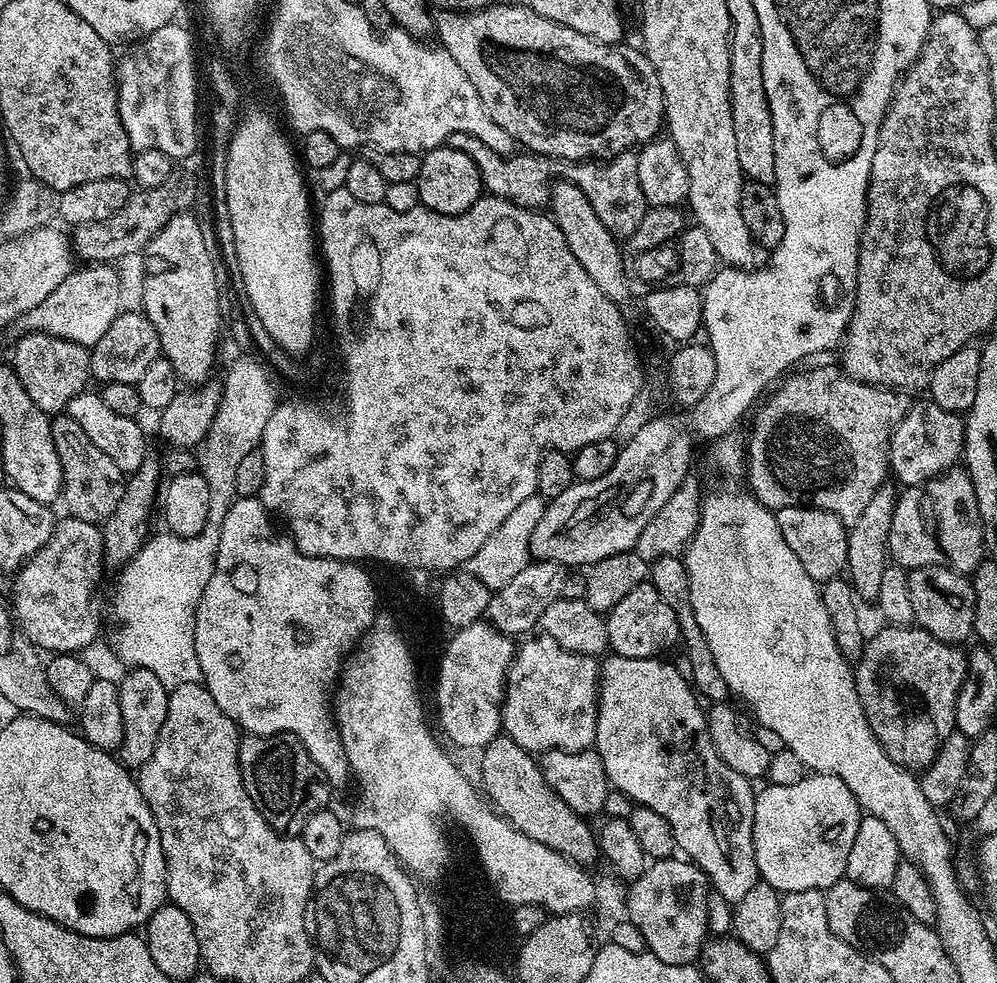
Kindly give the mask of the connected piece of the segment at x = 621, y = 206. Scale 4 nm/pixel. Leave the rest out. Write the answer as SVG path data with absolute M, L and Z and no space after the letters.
M629 150L619 153L607 162L576 162L571 165L567 179L579 186L590 198L594 214L602 218L602 226L610 229L617 238L628 238L639 228L642 218L649 207L642 194L642 185L638 182L637 153Z

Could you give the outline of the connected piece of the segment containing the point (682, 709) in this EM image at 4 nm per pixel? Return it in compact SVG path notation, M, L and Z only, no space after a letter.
M615 654L605 655L598 667L600 705L594 748L600 753L609 785L629 796L633 805L662 814L672 828L677 849L704 871L711 891L722 894L729 904L739 905L739 900L746 899L751 892L753 895L758 884L752 837L756 805L753 785L738 770L730 770L722 762L710 738L705 709L700 709L701 701L681 669L680 673L664 658L622 658Z

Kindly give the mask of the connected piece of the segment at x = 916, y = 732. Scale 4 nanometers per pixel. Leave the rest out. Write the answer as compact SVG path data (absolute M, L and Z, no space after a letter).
M884 626L884 629L882 629L873 640L871 637L871 639L865 643L863 654L860 655L859 660L855 661L854 664L858 698L862 702L862 710L866 714L866 718L870 722L870 730L874 730L878 742L883 746L886 754L895 764L901 764L902 767L909 770L923 770L930 766L930 762L934 762L934 758L938 754L942 742L946 742L946 738L950 738L950 734L955 729L956 699L960 693L960 687L964 681L964 675L967 669L968 658L963 647L942 642L938 638L934 638L934 634L930 634L926 629L919 626Z

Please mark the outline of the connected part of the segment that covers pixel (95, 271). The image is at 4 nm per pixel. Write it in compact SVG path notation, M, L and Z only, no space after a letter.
M111 263L77 267L65 280L58 282L54 290L50 290L50 298L46 298L46 302L34 306L34 310L26 310L15 320L15 330L20 334L45 332L73 340L91 350L98 338L110 330L110 322L114 322L114 318L122 311L120 276L112 268L115 267Z

